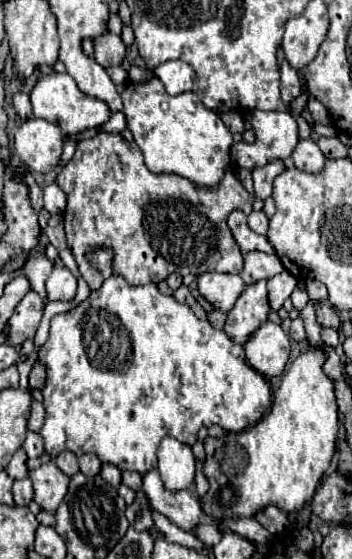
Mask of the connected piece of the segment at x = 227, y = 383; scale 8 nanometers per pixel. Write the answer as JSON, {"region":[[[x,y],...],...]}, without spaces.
{"region":[[[109,276],[103,282],[103,286],[99,290],[91,292],[91,296],[87,300],[83,300],[81,304],[77,304],[77,308],[51,318],[49,338],[39,350],[39,362],[47,370],[47,380],[41,390],[47,416],[45,416],[43,428],[39,430],[39,434],[43,436],[43,442],[45,442],[45,452],[51,458],[55,458],[63,450],[71,450],[77,456],[93,452],[99,456],[99,460],[103,464],[109,462],[109,464],[117,466],[119,470],[135,470],[141,476],[145,476],[149,470],[155,468],[155,452],[157,452],[159,442],[165,436],[173,436],[179,442],[193,446],[197,442],[197,432],[201,426],[219,424],[227,432],[241,432],[241,430],[257,424],[257,420],[261,420],[261,416],[271,408],[271,388],[269,388],[265,376],[259,374],[253,366],[249,366],[241,344],[233,342],[223,330],[215,330],[207,320],[199,320],[187,304],[179,304],[173,296],[161,294],[155,284],[129,286],[121,276]]]}

